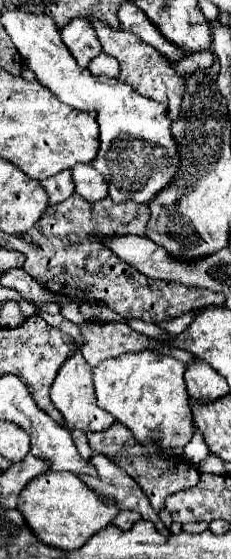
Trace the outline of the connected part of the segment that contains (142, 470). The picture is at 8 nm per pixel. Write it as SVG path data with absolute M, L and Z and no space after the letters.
M115 422L109 430L101 430L101 432L89 432L87 434L89 446L109 458L113 458L129 476L133 476L133 480L141 486L141 490L147 494L147 498L151 500L151 506L155 508L155 512L159 512L165 506L165 498L169 494L193 488L199 482L199 470L181 460L181 458L165 458L159 454L159 446L143 446L133 438L133 432L127 426L121 426L121 422Z

